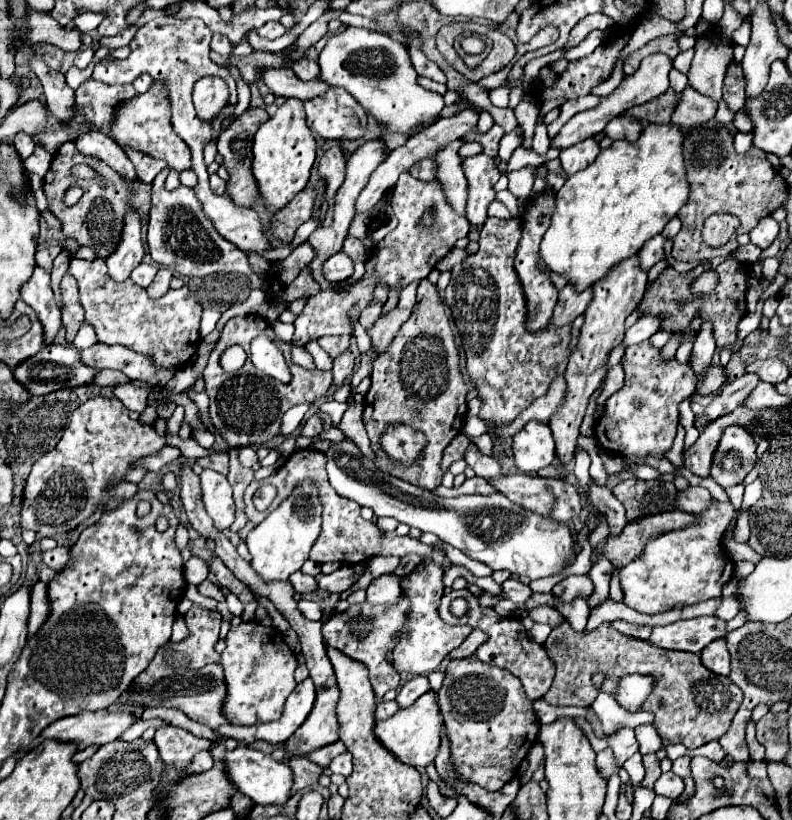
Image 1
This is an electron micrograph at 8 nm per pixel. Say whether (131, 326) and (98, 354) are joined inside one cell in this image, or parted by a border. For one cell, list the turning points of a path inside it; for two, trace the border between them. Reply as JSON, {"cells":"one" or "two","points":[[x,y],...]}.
{"cells":"two","points":[[98,342],[108,346],[124,345],[137,353],[141,353],[141,355],[150,356],[151,361],[154,361],[158,368],[168,368],[174,372]]}

